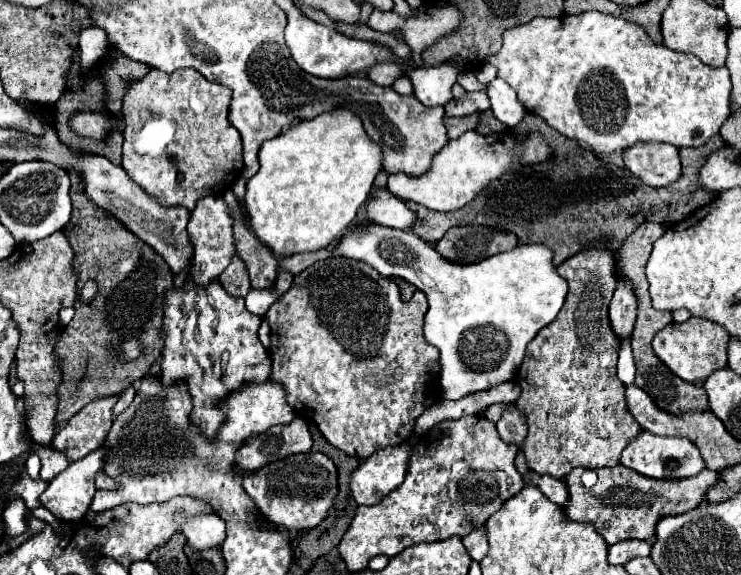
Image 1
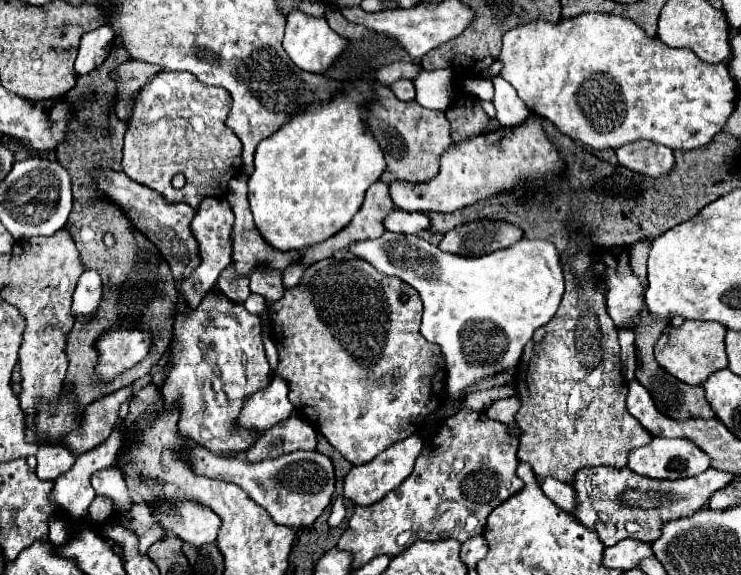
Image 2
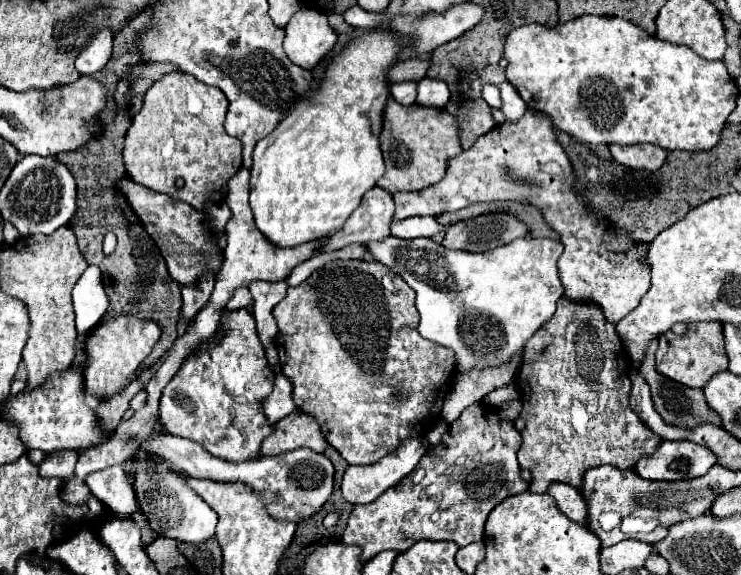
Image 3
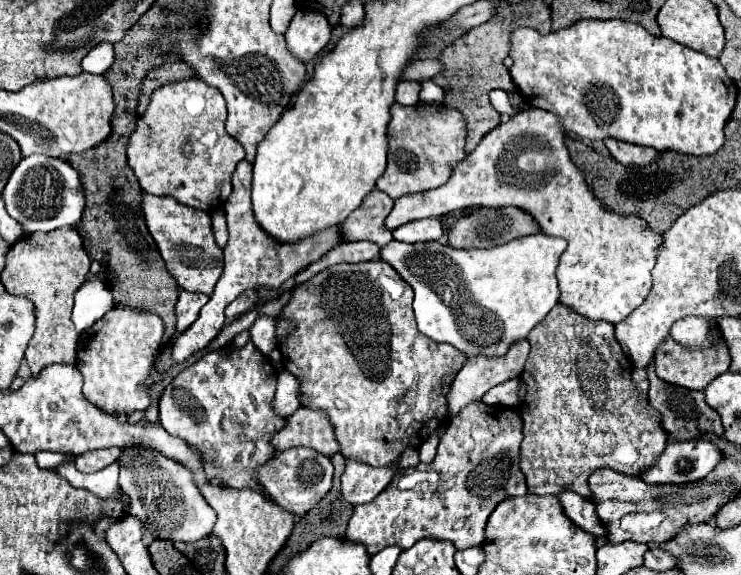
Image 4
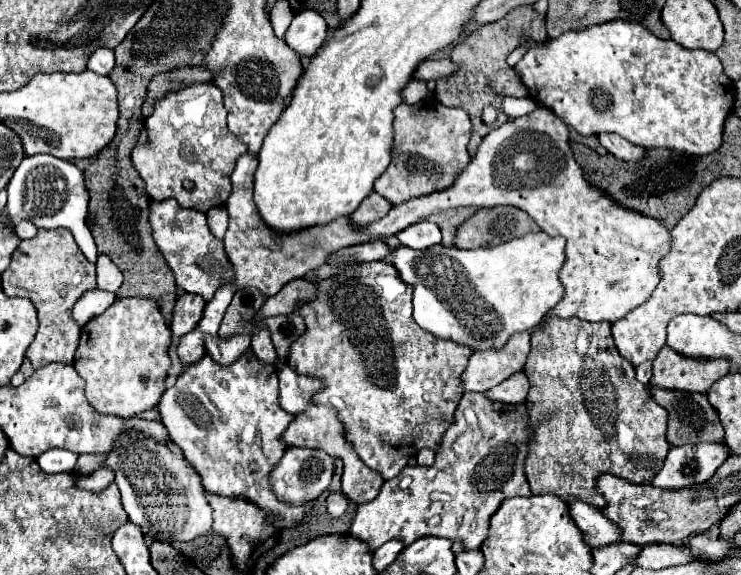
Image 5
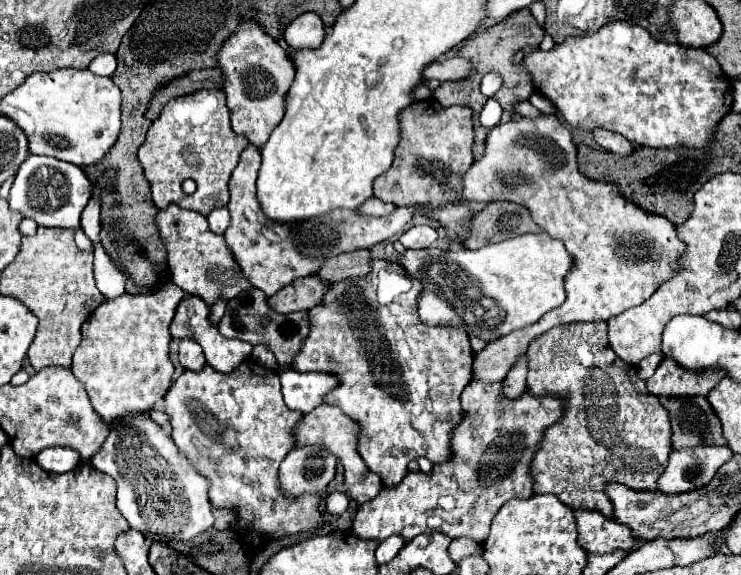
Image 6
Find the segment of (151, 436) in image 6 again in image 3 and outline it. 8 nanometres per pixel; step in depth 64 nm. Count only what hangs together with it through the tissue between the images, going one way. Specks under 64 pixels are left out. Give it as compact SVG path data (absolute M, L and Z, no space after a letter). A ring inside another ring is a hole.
M138 452L134 462L126 468L126 472L132 474L132 486L136 490L136 498L140 500L140 510L148 518L150 526L158 536L168 536L178 542L188 544L200 544L214 536L214 528L218 524L216 512L200 498L196 496L168 466L148 466L144 452Z

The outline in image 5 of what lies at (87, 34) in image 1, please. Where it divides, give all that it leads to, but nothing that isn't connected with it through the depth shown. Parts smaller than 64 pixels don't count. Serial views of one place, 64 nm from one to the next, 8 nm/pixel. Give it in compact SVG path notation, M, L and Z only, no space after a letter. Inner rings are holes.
M98 48L96 52L92 52L92 58L88 58L88 70L96 72L96 74L110 74L110 70L114 68L114 52L110 48Z

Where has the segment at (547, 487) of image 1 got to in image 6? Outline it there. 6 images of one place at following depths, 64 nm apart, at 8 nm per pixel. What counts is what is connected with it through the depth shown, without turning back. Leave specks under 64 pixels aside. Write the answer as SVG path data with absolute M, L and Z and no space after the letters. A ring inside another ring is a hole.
M574 510L576 522L578 522L578 542L584 550L606 554L616 548L624 550L636 550L642 542L636 540L628 526L618 524L612 518L606 518L604 514L596 510Z

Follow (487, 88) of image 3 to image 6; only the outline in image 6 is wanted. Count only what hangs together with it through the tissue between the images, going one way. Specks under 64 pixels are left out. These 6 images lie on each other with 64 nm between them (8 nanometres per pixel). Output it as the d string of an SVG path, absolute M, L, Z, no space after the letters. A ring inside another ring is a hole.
M524 100L524 102L514 104L514 114L518 114L518 116L538 116L540 110L534 108L528 100Z

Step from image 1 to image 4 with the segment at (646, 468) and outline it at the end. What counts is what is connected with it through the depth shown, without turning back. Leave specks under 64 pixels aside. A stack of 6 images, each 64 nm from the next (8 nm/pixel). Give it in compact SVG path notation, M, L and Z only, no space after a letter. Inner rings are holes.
M708 440L668 442L656 464L642 470L640 478L648 484L686 484L702 480L724 456Z

